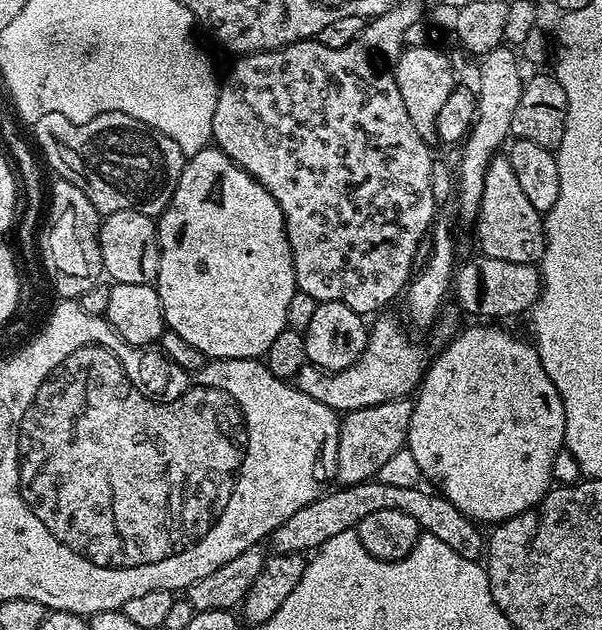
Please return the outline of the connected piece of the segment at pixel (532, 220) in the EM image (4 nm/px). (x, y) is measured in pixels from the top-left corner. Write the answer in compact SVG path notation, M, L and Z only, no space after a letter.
M495 156L488 164L488 176L484 180L484 196L480 196L478 217L472 229L478 233L481 257L492 260L508 260L512 264L541 263L546 247L544 215L532 208L528 196L516 181L509 157Z

